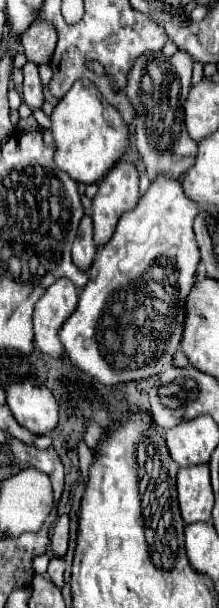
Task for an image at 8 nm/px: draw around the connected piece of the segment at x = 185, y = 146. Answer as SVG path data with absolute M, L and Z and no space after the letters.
M182 50L174 56L146 52L136 60L132 72L128 72L124 94L128 94L130 104L136 108L136 148L146 164L150 180L158 174L168 174L172 178L182 176L192 168L198 154L198 144L188 136L184 126L184 100L190 90L190 78L192 58Z

